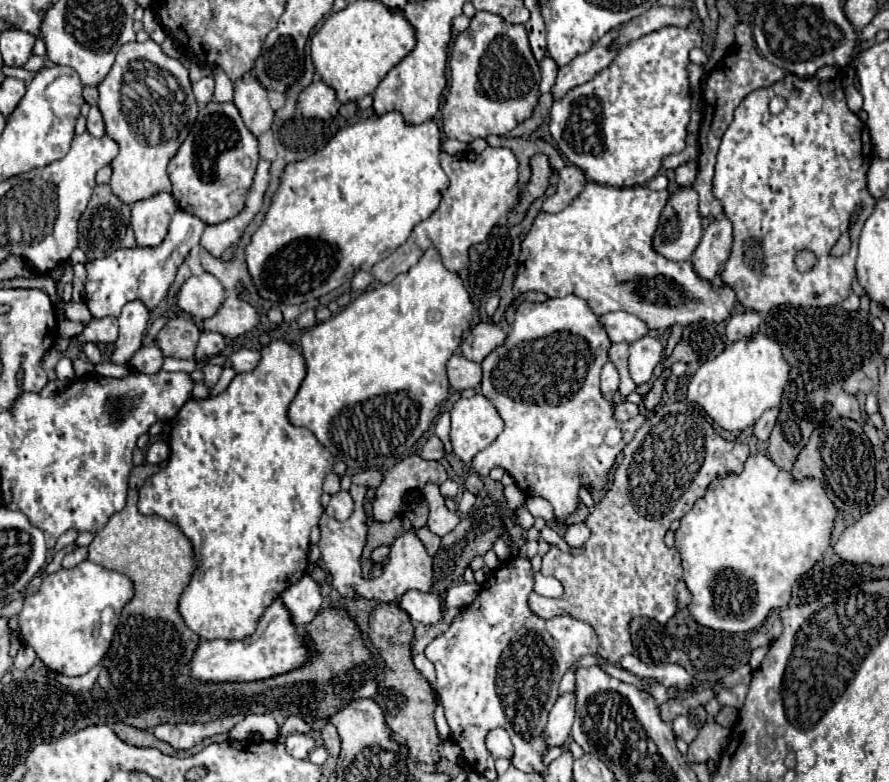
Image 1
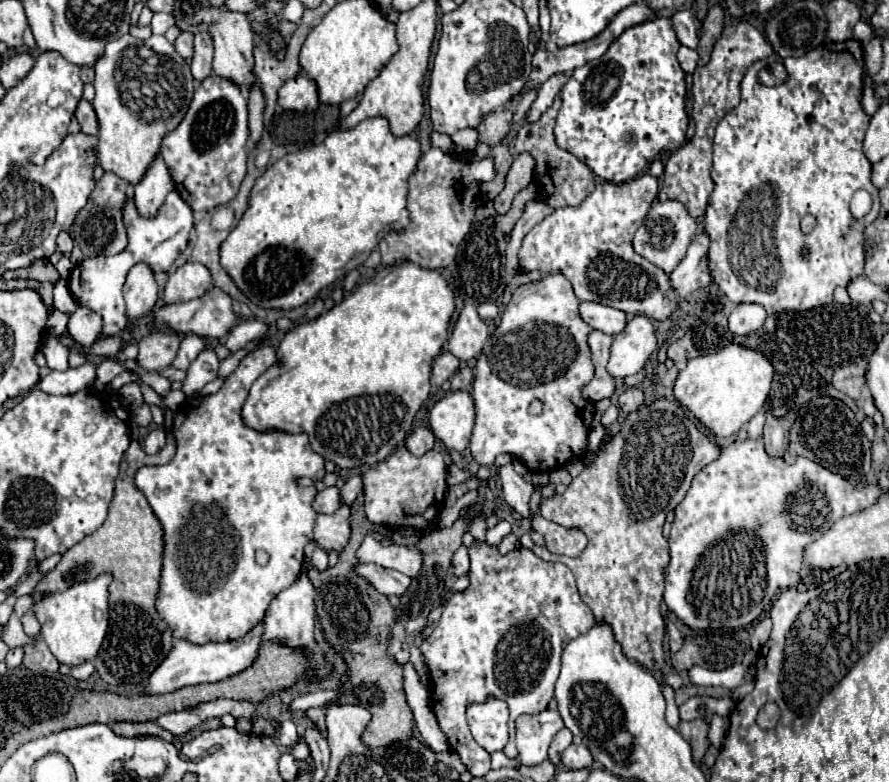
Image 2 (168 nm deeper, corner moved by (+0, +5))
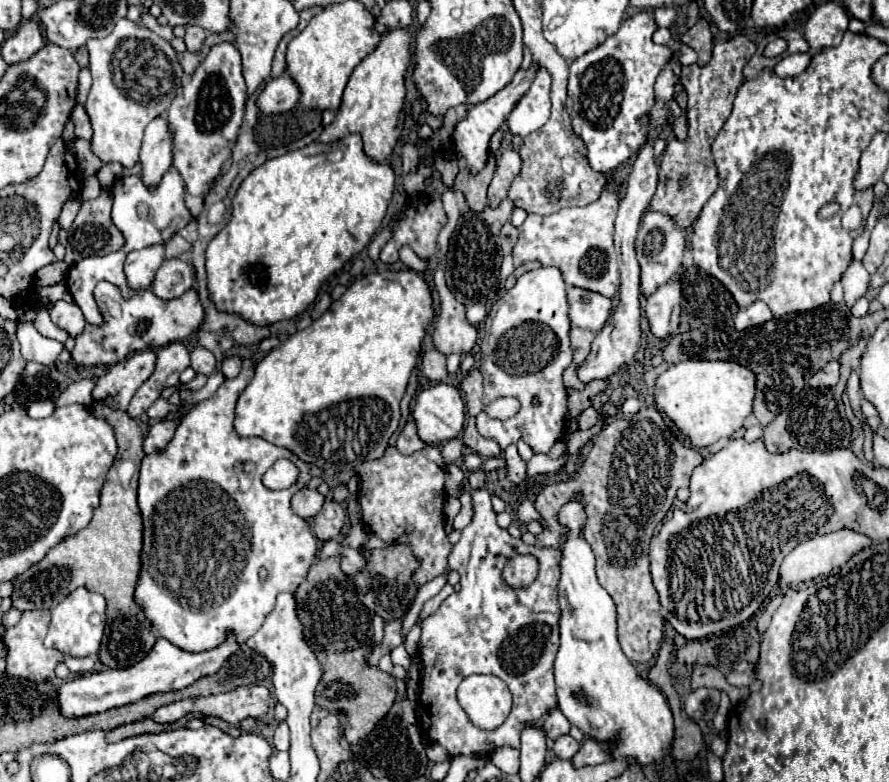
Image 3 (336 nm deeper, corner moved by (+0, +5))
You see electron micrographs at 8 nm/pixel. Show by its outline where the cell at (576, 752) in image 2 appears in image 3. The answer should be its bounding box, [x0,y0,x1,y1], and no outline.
[553,735,579,759]

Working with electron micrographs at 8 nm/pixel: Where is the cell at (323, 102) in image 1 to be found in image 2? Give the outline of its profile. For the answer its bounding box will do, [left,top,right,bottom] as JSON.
[277,71,319,111]

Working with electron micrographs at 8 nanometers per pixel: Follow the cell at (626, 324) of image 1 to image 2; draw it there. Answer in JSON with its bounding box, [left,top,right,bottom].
[579,301,627,335]

